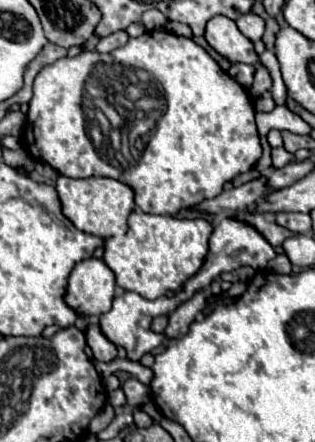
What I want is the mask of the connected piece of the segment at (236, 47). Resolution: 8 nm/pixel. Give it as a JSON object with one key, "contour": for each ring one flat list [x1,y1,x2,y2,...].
{"contour":[[213,16,207,22,205,40,215,52,219,52,231,64,255,64,259,60,253,50,253,42,249,38,243,38,237,24,227,16]]}

